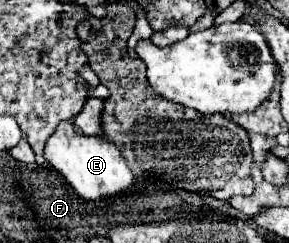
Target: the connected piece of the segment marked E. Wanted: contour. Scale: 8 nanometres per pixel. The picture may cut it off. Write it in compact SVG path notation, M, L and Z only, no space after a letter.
M63 121L57 125L53 135L45 145L45 159L51 163L83 199L103 199L119 191L125 191L133 183L133 173L127 167L121 151L103 137L87 137L79 129L75 131L73 121Z

